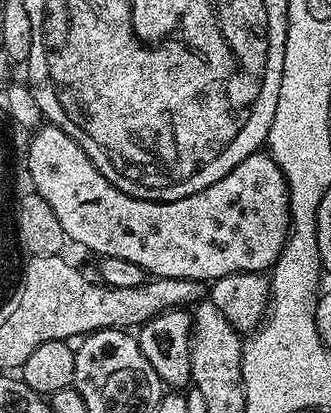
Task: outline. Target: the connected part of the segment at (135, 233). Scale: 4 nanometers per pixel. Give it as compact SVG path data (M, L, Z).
M45 123L39 129L34 130L30 137L31 142L27 145L27 173L31 176L32 183L35 184L32 185L34 192L39 193L41 199L45 199L45 203L49 203L49 207L53 207L53 215L57 215L57 220L61 223L68 242L74 243L76 241L77 244L84 245L89 252L95 253L94 255L129 259L129 263L137 263L137 267L141 267L144 274L151 277L180 277L204 283L210 283L234 273L263 273L270 270L281 255L283 245L287 241L287 230L291 228L287 180L281 167L277 167L271 154L266 151L249 155L249 159L237 163L237 167L233 167L233 171L229 171L229 175L225 175L225 179L205 187L205 191L197 191L193 195L182 197L176 201L146 201L145 199L137 199L133 195L125 195L125 191L113 187L113 183L109 183L109 179L105 179L105 175L101 175L101 171L97 171L97 167L93 167L89 155L85 155L85 151L81 151L79 144L73 139L69 139L69 135L65 135L65 131L61 131L57 126Z

